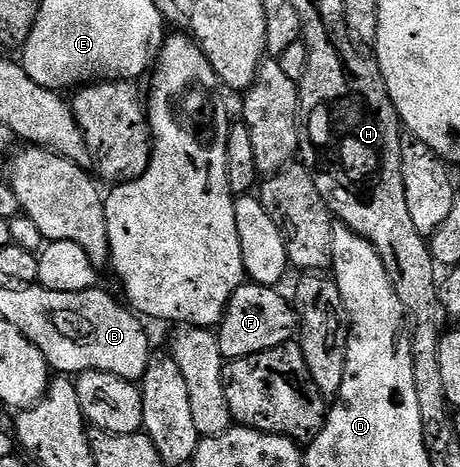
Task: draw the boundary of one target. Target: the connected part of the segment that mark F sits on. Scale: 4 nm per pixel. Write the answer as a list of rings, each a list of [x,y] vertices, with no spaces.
[[[245,282],[235,291],[223,319],[217,325],[217,335],[224,361],[240,360],[265,350],[288,343],[296,335],[297,317],[290,299],[279,293],[280,289],[265,284]]]

